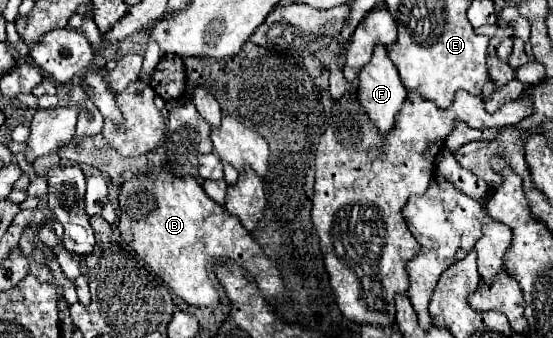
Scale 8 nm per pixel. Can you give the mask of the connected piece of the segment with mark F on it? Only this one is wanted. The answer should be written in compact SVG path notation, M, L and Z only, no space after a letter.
M375 46L373 58L359 72L359 92L357 92L357 98L359 98L365 114L369 116L369 120L377 126L377 132L381 136L387 136L393 130L393 126L395 126L395 118L397 118L397 112L401 110L405 98L407 98L407 90L401 84L399 74L397 74L397 68L389 60L387 50L383 46Z

